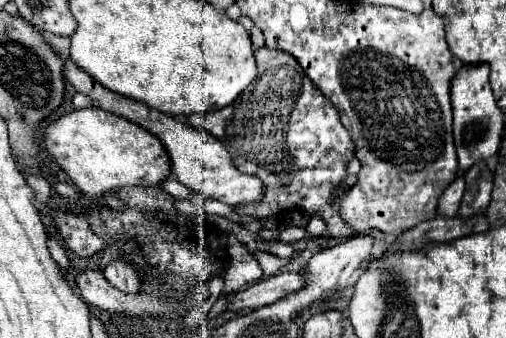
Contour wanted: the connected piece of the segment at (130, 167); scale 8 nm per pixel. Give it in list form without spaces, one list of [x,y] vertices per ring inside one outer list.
[[[99,106],[73,110],[49,122],[43,140],[49,156],[89,200],[121,186],[157,186],[169,174],[169,156],[157,136]]]

